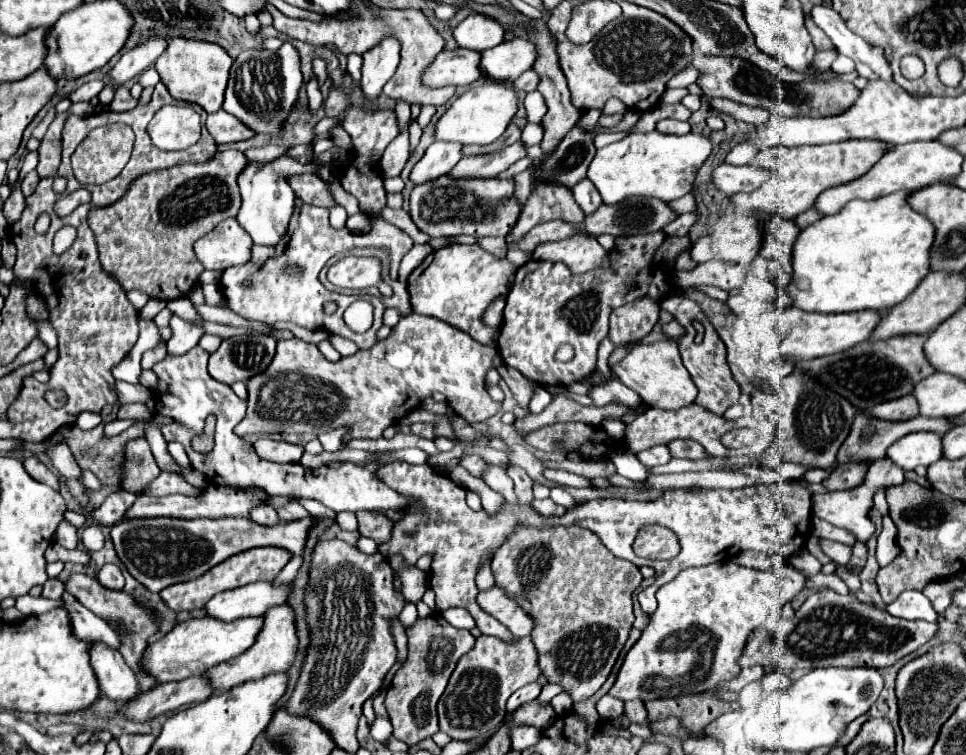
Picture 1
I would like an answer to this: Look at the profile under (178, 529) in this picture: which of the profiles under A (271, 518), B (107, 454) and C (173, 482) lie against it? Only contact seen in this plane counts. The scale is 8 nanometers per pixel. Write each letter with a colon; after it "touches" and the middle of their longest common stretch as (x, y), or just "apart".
A: touches (263, 524)
B: apart
C: apart

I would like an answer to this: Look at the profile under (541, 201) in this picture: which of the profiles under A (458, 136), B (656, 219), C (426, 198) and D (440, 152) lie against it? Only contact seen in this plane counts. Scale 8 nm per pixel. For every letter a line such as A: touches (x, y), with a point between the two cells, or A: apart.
A: apart
B: touches (585, 230)
C: touches (515, 222)
D: apart

